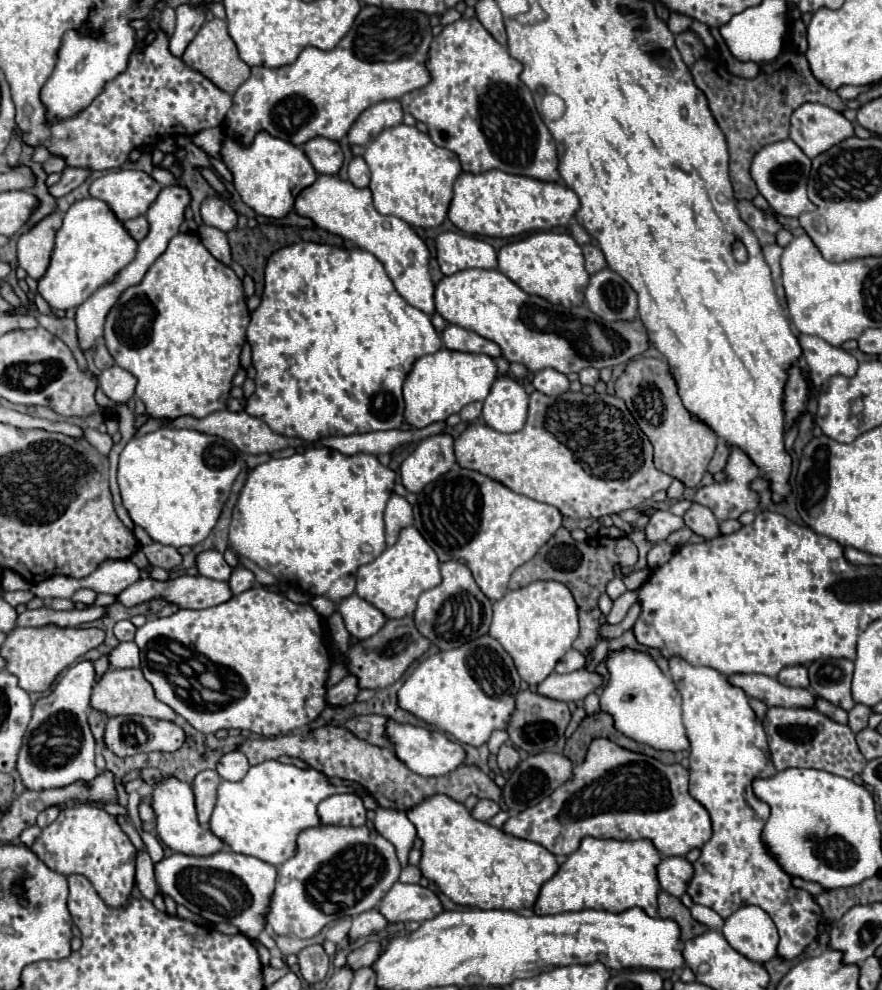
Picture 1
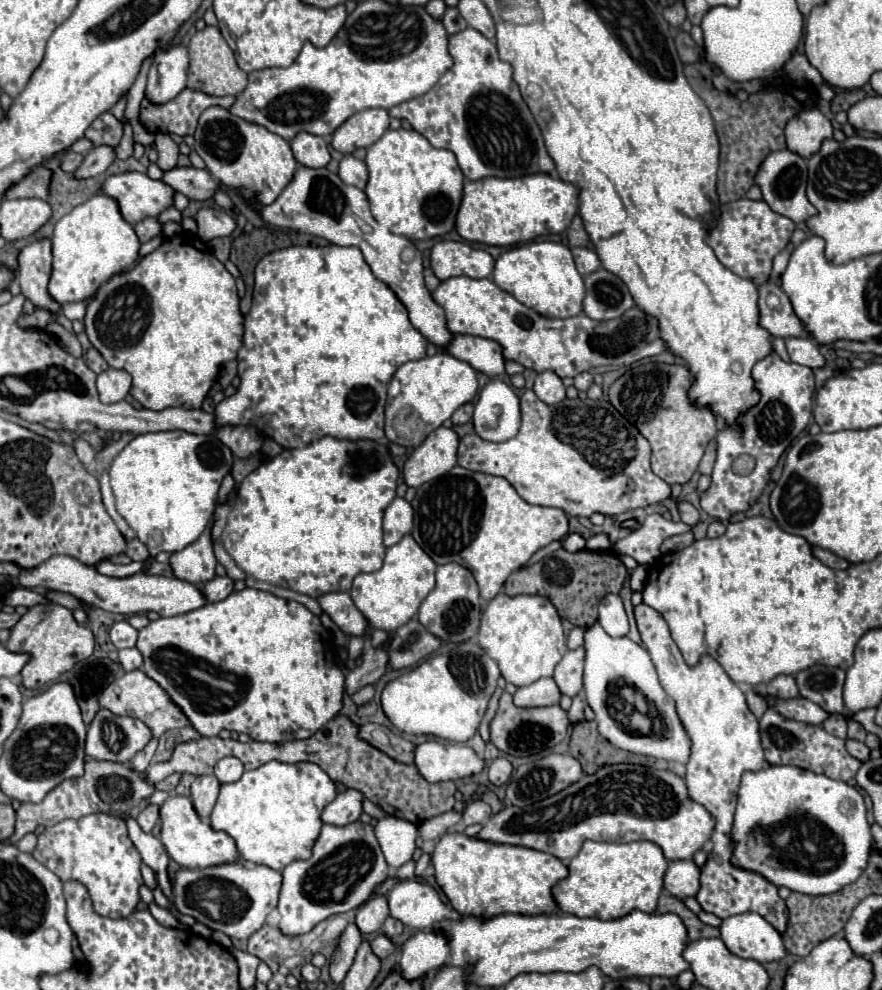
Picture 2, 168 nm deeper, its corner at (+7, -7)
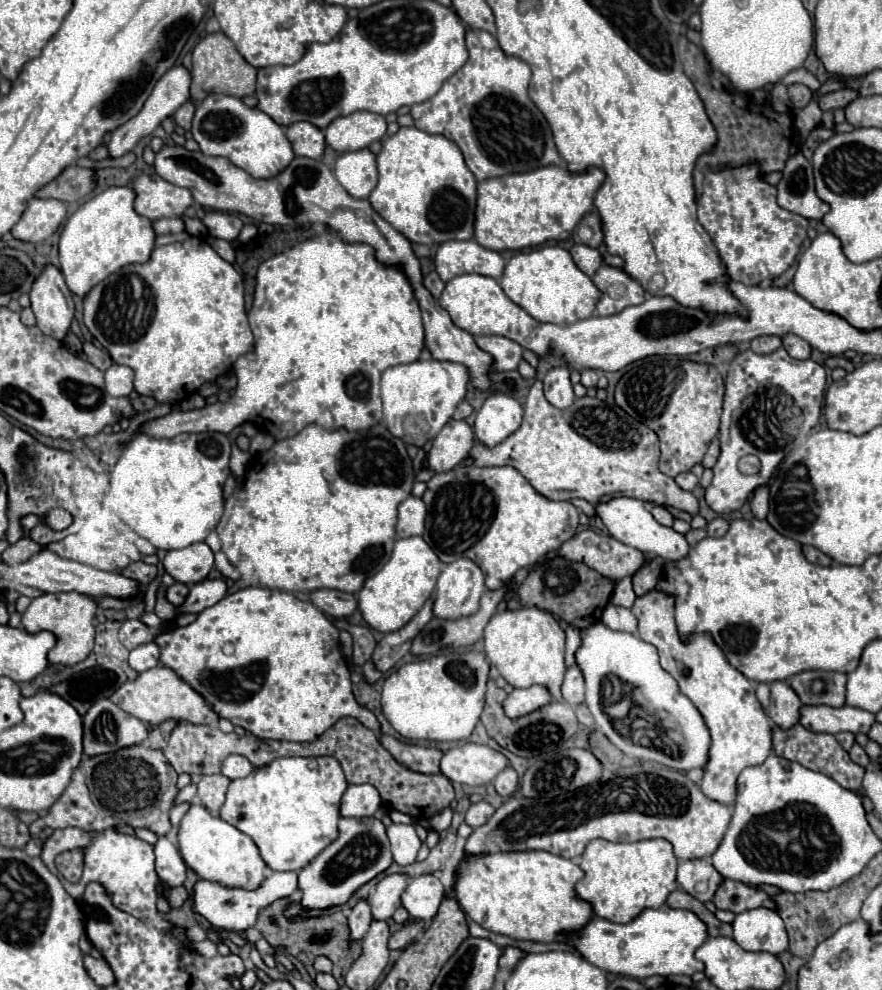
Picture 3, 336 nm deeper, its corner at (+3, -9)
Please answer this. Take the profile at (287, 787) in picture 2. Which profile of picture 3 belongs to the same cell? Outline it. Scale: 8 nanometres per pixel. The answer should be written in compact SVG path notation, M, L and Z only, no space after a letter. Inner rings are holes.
M331 756L319 758L277 758L269 766L255 768L247 778L233 780L227 790L227 800L221 808L221 818L253 838L261 858L271 870L301 870L325 846L337 838L339 800L347 790L347 780L339 762Z

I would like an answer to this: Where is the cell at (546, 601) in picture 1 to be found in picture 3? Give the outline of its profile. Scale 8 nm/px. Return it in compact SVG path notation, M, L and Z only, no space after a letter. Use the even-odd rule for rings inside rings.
M533 606L497 612L485 628L483 644L489 662L513 688L543 684L555 700L561 700L559 686L565 676L565 632L549 612Z

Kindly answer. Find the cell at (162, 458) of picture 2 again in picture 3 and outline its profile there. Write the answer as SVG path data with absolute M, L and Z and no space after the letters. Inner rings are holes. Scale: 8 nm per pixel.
M219 432L179 434L175 438L151 438L139 434L121 454L111 470L111 490L119 504L121 520L141 538L149 540L157 550L169 552L203 542L223 516L223 484L229 476L231 442Z

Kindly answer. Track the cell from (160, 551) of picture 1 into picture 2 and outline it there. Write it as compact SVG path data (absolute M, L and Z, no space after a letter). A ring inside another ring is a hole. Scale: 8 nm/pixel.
M133 538L133 540L127 544L125 554L127 554L131 560L147 560L147 558L149 558L149 552L147 552L145 544L143 544L141 540L137 540L137 538Z

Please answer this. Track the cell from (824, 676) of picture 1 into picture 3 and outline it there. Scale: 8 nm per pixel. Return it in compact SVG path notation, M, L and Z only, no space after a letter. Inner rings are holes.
M799 672L791 678L791 688L803 704L827 704L841 708L845 704L847 676L841 672Z

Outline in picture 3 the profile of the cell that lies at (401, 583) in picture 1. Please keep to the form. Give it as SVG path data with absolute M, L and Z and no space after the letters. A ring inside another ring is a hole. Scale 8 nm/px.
M421 536L401 538L395 542L389 562L359 590L359 610L363 620L379 632L395 632L403 628L431 598L441 572L441 560Z

